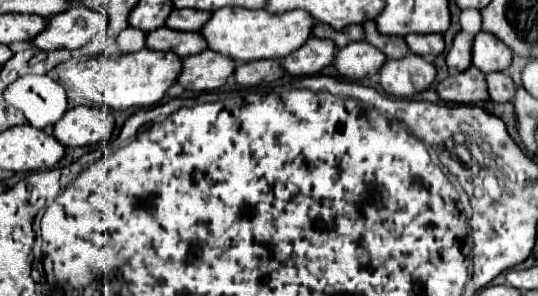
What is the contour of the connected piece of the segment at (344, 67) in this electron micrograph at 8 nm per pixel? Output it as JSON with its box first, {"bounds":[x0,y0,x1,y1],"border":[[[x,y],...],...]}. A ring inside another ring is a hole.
{"bounds":[334,40,386,80],"border":[[[364,40],[352,42],[350,46],[338,50],[334,58],[334,66],[338,68],[340,76],[348,80],[362,80],[366,76],[372,76],[380,70],[384,62],[386,62],[386,56]]]}

